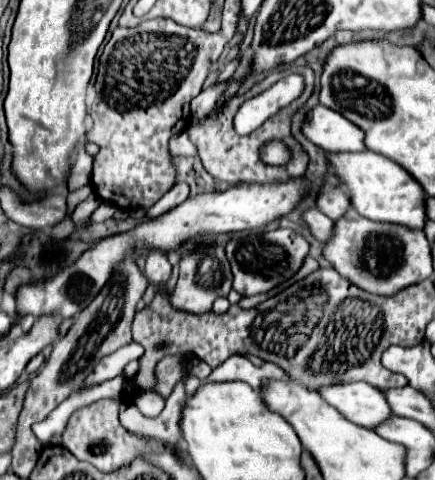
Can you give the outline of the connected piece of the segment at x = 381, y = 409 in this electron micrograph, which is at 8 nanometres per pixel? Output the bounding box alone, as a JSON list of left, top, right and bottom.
[318,381,390,429]

